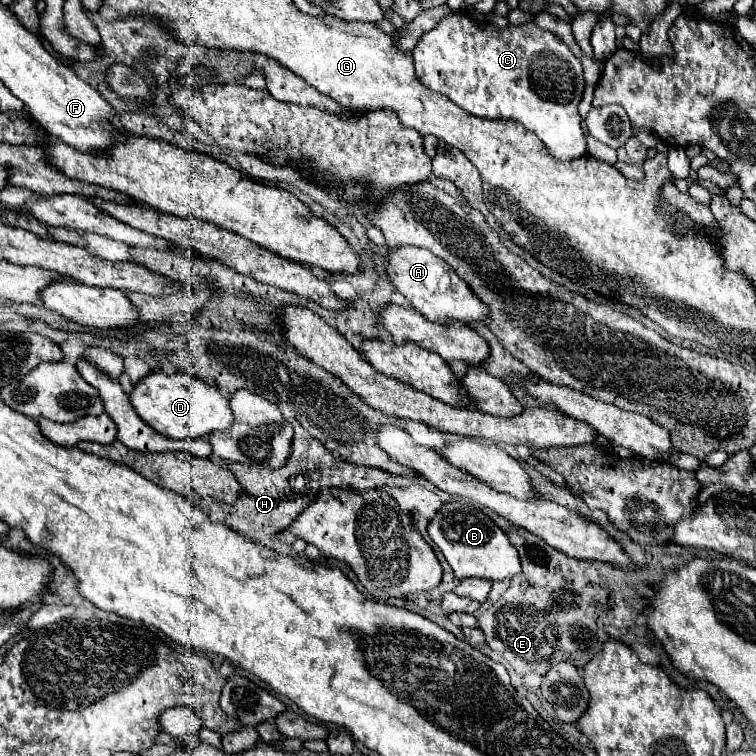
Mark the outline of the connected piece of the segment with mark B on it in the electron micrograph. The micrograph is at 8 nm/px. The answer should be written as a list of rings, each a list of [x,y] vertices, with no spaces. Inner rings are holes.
[[[458,496],[448,498],[446,504],[438,510],[438,514],[430,520],[428,534],[432,542],[446,556],[456,578],[478,576],[478,578],[488,578],[488,580],[504,580],[522,570],[520,554],[512,546],[504,530],[500,530],[500,526],[496,526],[496,522],[492,522],[470,500],[464,500]]]

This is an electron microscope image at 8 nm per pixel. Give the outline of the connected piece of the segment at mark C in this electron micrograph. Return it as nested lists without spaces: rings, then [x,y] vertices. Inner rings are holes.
[[[456,12],[426,32],[412,50],[420,82],[480,118],[512,118],[544,142],[558,160],[586,154],[578,102],[584,92],[582,66],[570,48],[534,22],[496,28]]]

